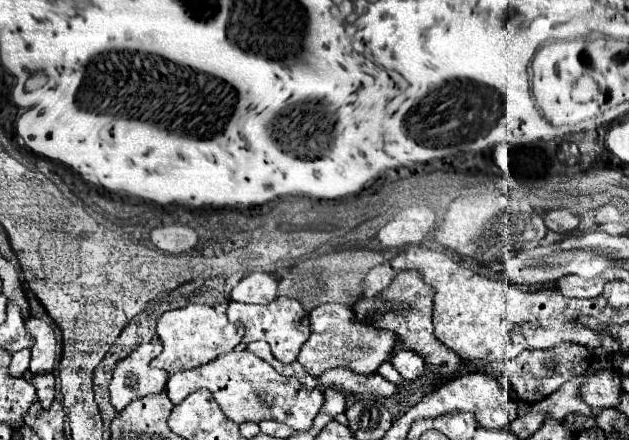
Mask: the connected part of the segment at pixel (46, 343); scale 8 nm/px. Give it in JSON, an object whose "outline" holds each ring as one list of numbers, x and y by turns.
{"outline":[[30,317,26,321,28,333,34,337,32,345,32,357,30,357,30,373,52,373,56,363,56,335,52,327,36,317]]}

